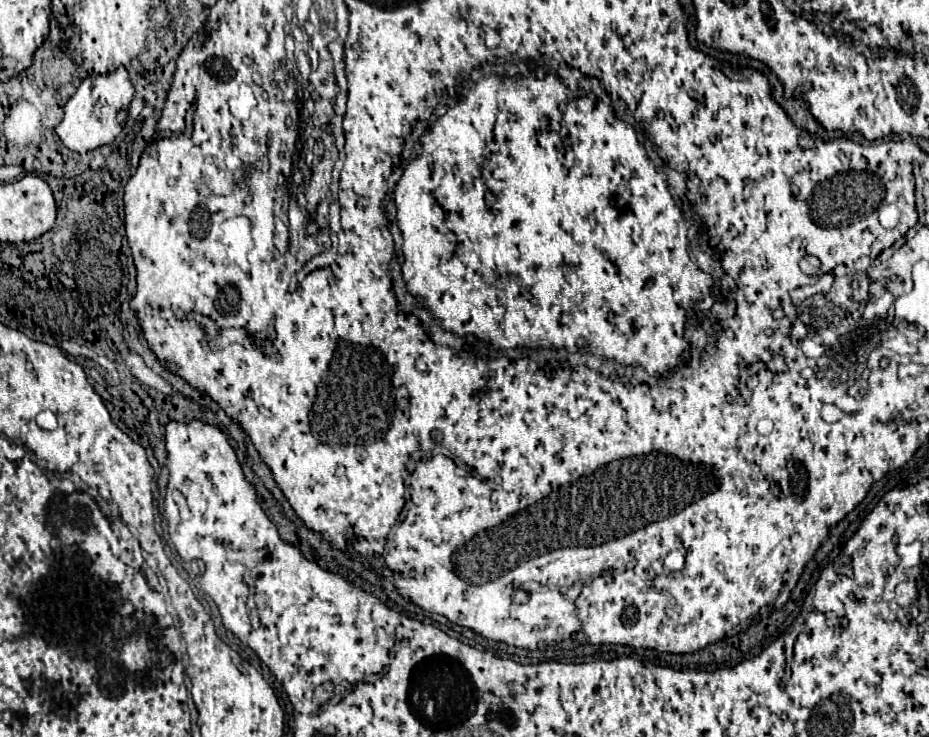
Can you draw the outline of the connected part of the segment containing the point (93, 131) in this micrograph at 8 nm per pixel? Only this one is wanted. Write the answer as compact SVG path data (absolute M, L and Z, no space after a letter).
M118 67L110 75L86 77L78 87L78 91L66 103L66 115L62 123L56 127L58 137L70 151L76 153L86 153L96 147L112 143L126 123L132 97L134 97L134 87L124 67Z

